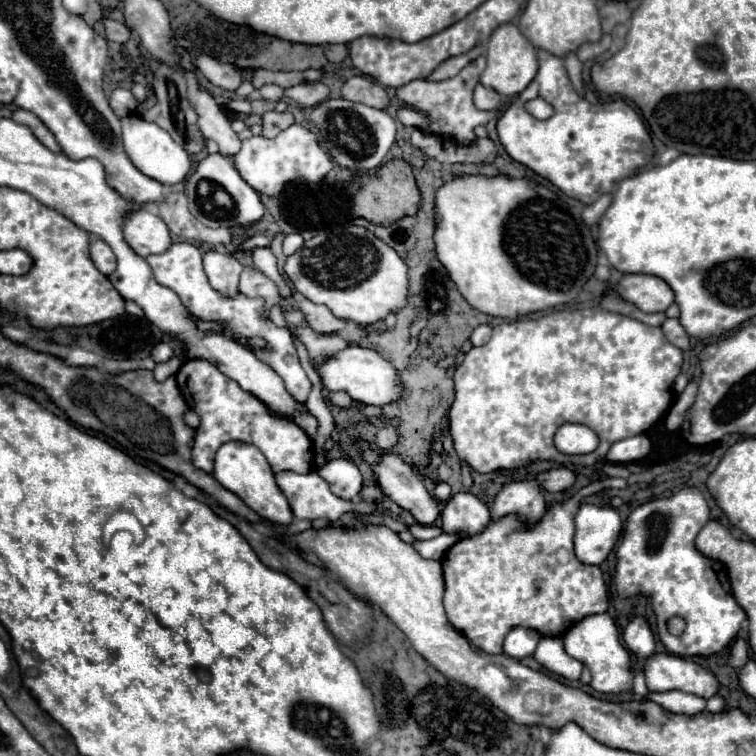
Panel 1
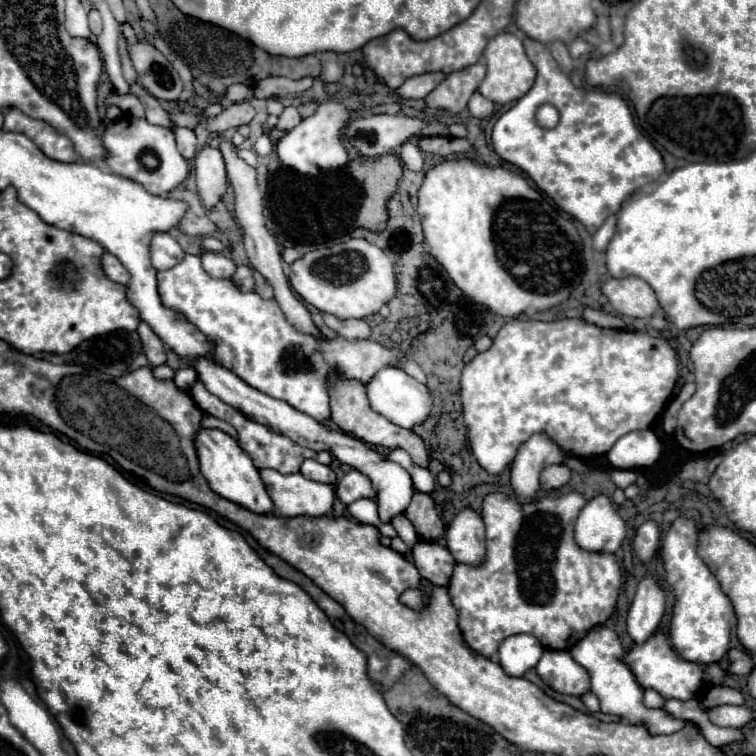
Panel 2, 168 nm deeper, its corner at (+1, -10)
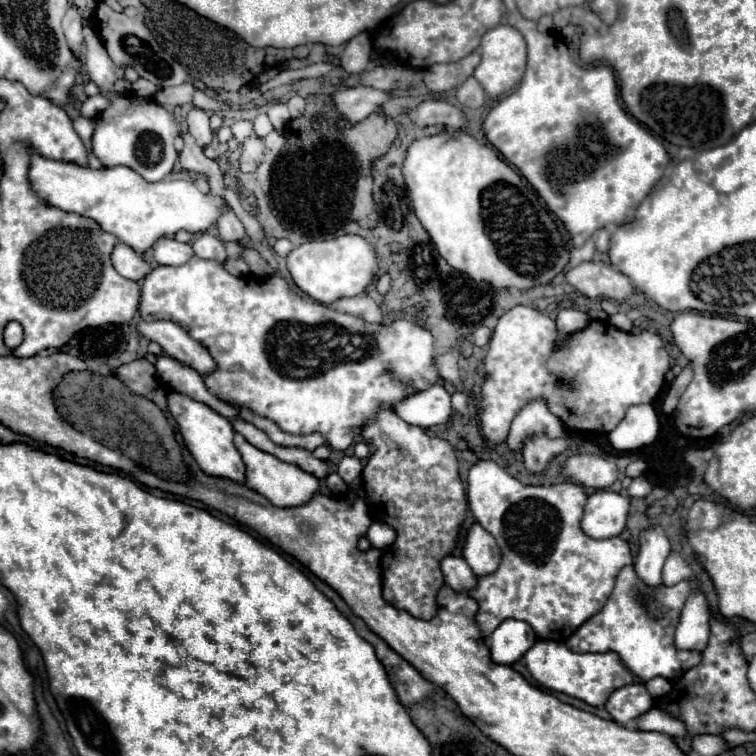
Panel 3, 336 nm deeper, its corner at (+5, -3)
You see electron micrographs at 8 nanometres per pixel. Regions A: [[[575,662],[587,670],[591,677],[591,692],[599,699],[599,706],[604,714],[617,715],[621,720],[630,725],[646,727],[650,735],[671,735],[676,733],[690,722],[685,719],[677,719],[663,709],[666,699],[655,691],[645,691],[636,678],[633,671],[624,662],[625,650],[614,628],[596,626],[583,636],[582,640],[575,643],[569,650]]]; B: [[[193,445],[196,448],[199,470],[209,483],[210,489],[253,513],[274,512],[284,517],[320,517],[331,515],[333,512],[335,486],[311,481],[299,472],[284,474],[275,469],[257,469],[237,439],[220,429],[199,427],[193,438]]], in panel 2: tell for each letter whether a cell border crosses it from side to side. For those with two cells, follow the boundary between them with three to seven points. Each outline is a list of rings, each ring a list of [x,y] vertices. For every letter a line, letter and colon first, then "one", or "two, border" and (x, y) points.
A: two, border (645, 691), (642, 694), (642, 701), (648, 707), (662, 708)
B: two, border (259, 469), (259, 478), (271, 500), (273, 511)

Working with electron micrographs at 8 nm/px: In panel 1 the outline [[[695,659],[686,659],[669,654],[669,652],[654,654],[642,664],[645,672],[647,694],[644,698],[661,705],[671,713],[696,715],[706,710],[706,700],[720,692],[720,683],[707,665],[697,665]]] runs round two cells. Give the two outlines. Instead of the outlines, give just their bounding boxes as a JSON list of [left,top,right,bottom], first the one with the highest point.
[[642,654,720,699],[644,691,706,716]]

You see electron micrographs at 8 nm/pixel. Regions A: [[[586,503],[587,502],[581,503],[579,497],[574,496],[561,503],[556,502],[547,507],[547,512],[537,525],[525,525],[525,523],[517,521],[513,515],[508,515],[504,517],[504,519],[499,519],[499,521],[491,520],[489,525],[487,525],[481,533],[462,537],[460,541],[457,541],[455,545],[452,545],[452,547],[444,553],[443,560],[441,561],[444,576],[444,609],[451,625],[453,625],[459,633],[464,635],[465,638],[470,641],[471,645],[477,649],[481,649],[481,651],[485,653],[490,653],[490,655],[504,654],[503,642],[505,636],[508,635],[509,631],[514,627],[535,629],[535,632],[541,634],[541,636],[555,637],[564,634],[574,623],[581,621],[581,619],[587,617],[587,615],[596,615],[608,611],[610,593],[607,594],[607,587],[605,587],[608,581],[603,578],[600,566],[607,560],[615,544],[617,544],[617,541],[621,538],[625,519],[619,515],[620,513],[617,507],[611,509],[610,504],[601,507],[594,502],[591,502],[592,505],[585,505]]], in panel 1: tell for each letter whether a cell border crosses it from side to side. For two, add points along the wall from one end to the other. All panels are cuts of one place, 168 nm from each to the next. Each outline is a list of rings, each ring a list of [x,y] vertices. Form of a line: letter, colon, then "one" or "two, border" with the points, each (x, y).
A: two, border (581, 503), (573, 515), (573, 552), (584, 564), (599, 566)

